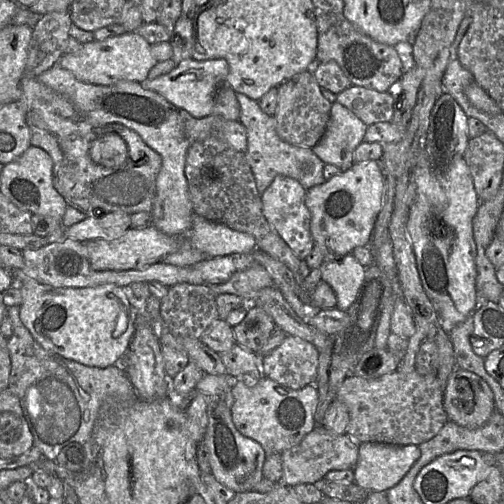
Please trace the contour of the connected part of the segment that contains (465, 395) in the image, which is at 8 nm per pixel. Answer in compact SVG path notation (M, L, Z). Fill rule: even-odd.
M456 367L443 391L443 408L448 421L478 428L489 420L495 409L494 395L480 376Z

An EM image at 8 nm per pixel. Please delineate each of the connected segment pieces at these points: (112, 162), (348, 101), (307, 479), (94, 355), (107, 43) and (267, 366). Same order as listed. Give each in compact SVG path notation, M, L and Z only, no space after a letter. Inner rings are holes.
M107 133L92 141L89 155L97 164L109 168L118 167L128 159L127 143L117 133Z
M351 85L337 94L339 104L354 113L367 126L379 122L392 122L394 112L394 91L377 90Z
M316 425L300 444L281 453L281 483L292 487L304 483L315 484L325 479L331 470L354 469L358 460L358 446L348 434L338 435L323 425Z
M20 269L10 270L13 276L12 288L19 288L22 294L20 318L34 339L46 350L66 359L90 367L106 368L118 365L124 360L134 335L133 310L123 287L105 284L85 288L53 287L39 284L22 274Z
M135 31L82 44L77 53L63 54L58 65L85 82L109 86L118 81L141 83L148 79L148 73L156 63L157 60L151 53L150 44Z
M286 335L277 348L259 359L262 376L293 390L315 385L318 356L313 344Z

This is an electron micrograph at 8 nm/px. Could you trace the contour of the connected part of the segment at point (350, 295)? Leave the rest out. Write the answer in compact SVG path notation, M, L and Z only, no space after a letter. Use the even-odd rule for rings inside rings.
M352 253L338 261L324 261L320 268L322 280L331 286L336 295L336 308L346 312L357 298L366 268Z

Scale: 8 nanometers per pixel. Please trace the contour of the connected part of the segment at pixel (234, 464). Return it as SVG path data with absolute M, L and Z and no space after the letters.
M204 374L197 383L196 389L206 399L208 425L205 434L205 444L208 451L211 472L213 476L235 492L252 491L263 478L262 468L266 453L256 441L243 436L235 427L231 409L234 403L232 395L233 377L229 375Z

